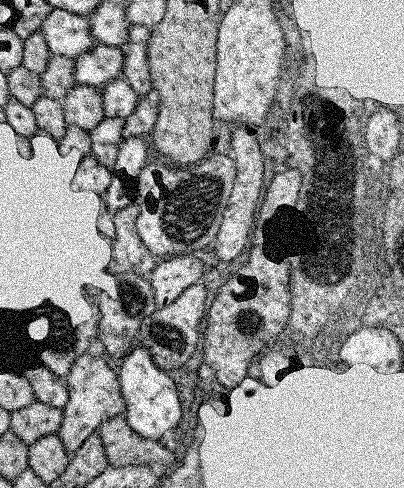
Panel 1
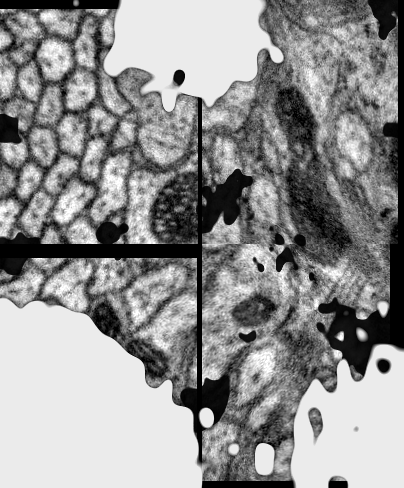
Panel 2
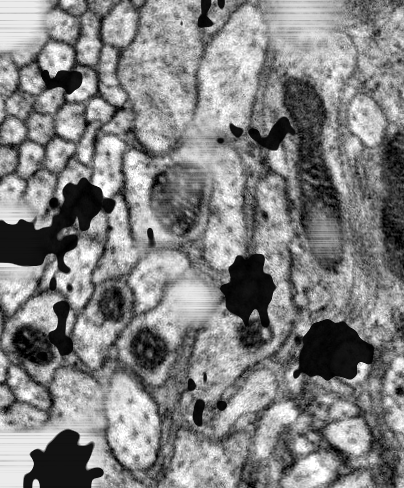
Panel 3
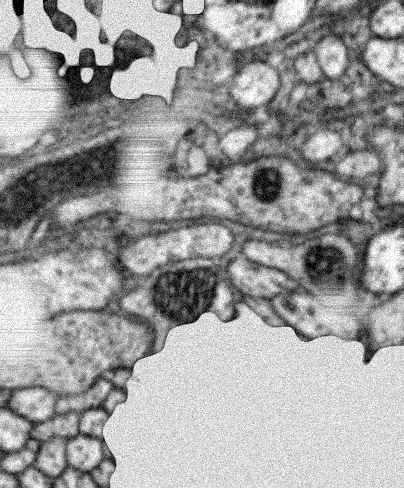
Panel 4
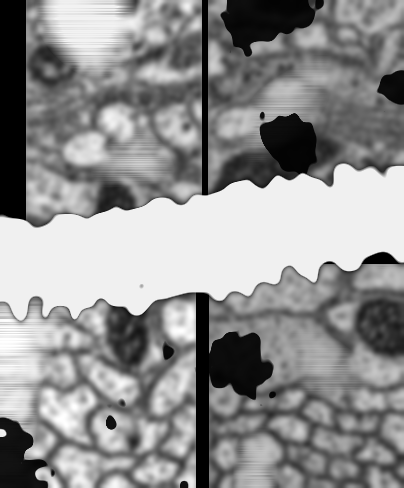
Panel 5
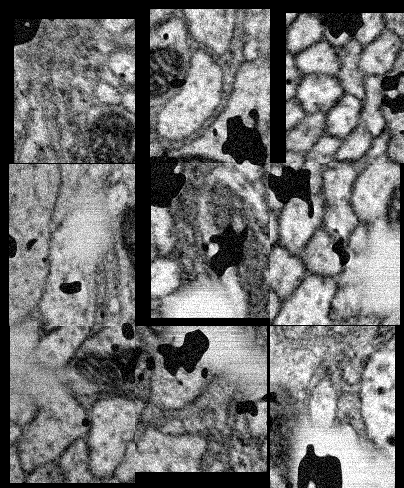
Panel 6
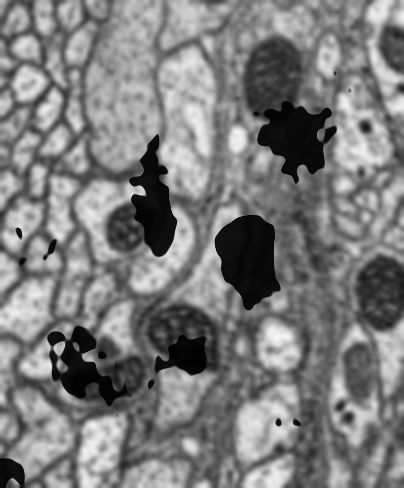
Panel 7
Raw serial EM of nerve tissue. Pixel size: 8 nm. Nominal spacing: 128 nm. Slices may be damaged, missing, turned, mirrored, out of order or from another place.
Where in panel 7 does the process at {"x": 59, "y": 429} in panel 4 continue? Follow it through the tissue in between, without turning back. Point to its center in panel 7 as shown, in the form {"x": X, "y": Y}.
{"x": 53, "y": 63}

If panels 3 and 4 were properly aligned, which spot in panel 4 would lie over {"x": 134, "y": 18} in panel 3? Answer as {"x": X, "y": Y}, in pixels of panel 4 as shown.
{"x": 12, "y": 387}

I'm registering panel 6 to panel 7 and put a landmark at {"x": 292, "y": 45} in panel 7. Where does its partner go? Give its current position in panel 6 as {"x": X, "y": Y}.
{"x": 290, "y": 380}

